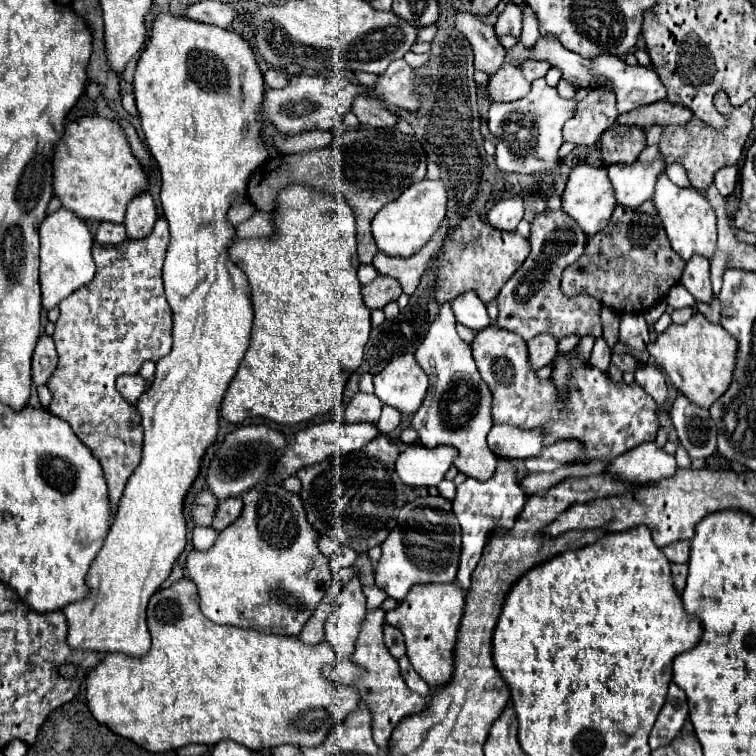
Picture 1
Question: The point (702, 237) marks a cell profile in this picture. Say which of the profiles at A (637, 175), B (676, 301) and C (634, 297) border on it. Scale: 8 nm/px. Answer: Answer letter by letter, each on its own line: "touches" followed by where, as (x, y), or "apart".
A: touches (655, 183)
B: apart
C: touches (665, 232)

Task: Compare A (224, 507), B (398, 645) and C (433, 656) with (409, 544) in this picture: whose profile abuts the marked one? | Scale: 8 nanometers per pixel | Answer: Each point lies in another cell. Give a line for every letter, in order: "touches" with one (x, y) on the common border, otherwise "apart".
A: apart
B: apart
C: touches (425, 583)

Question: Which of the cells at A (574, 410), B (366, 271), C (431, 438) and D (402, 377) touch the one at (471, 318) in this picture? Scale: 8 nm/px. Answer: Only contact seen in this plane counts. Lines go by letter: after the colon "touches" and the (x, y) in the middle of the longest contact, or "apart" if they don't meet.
A: touches (483, 327)
B: apart
C: touches (452, 312)
D: apart

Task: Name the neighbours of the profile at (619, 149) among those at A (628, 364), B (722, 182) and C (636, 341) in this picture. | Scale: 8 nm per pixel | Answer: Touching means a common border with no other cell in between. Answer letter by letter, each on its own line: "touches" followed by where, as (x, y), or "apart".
A: apart
B: apart
C: apart

